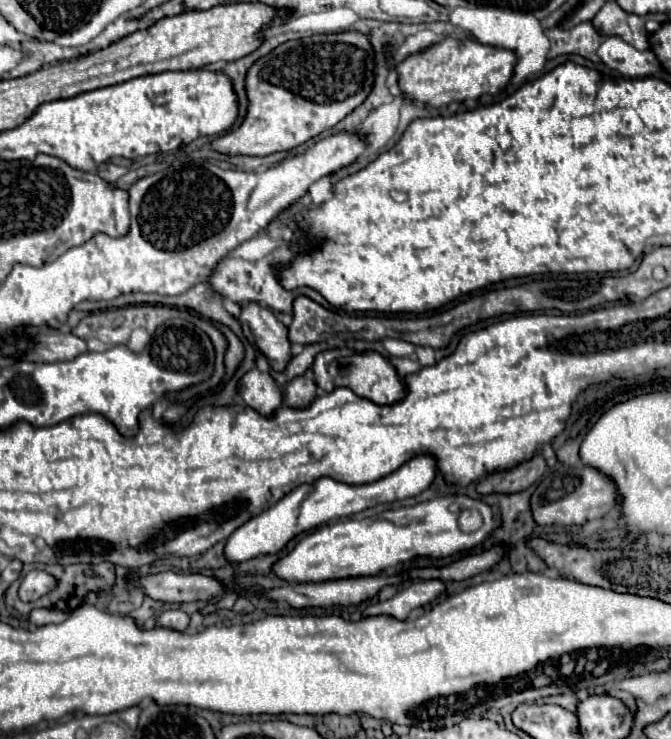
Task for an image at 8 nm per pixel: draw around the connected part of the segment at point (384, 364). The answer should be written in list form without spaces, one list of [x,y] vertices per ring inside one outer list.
[[[336,348],[336,350],[326,350],[320,352],[314,360],[314,376],[316,376],[316,384],[324,390],[324,392],[332,392],[334,388],[346,386],[350,388],[354,394],[368,398],[380,406],[390,406],[396,404],[400,400],[404,400],[406,396],[406,384],[404,378],[398,374],[398,370],[378,352],[352,352],[348,348]]]

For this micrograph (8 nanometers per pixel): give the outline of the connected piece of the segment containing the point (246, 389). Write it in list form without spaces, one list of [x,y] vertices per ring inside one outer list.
[[[250,370],[238,382],[238,394],[250,408],[254,408],[262,416],[272,416],[284,402],[282,390],[276,386],[274,378],[260,370]]]

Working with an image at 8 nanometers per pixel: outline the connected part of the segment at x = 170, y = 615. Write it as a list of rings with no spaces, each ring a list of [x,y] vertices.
[[[166,610],[158,618],[158,626],[166,626],[166,628],[174,628],[174,630],[186,630],[188,622],[190,622],[190,616],[182,610]]]

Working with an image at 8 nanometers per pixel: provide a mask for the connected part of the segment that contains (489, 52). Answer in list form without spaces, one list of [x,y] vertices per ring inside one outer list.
[[[446,38],[432,48],[410,56],[398,64],[400,90],[410,100],[422,100],[430,106],[448,106],[450,102],[462,102],[466,98],[478,98],[482,94],[498,94],[512,78],[516,68],[516,54],[512,50],[484,46],[472,38],[452,40]]]

